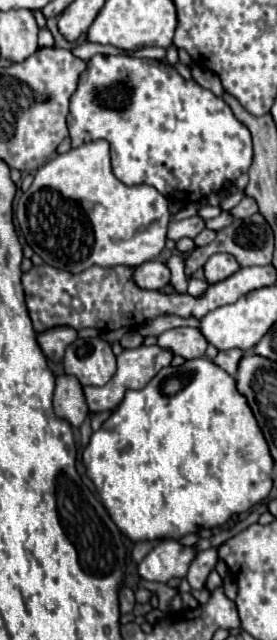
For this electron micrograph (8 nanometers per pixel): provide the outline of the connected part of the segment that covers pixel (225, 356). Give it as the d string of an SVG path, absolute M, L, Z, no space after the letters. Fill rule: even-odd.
M228 349L228 351L220 351L214 359L216 365L220 365L224 371L228 371L230 375L236 375L238 371L238 363L244 357L242 349Z

